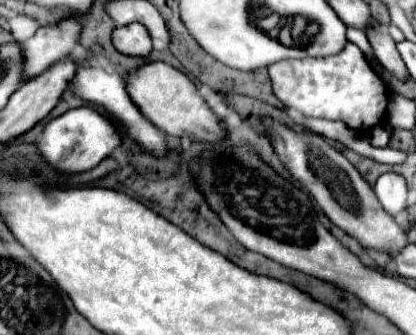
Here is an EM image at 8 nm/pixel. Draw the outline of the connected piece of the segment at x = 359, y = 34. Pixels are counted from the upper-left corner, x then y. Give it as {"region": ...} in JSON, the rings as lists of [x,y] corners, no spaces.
{"region":[[[347,28],[347,38],[349,38],[349,42],[353,42],[353,44],[357,44],[359,48],[361,48],[361,52],[371,60],[371,62],[377,62],[377,58],[375,58],[375,54],[371,52],[371,42],[367,40],[367,34],[363,32],[363,30],[355,30],[355,28]]]}

